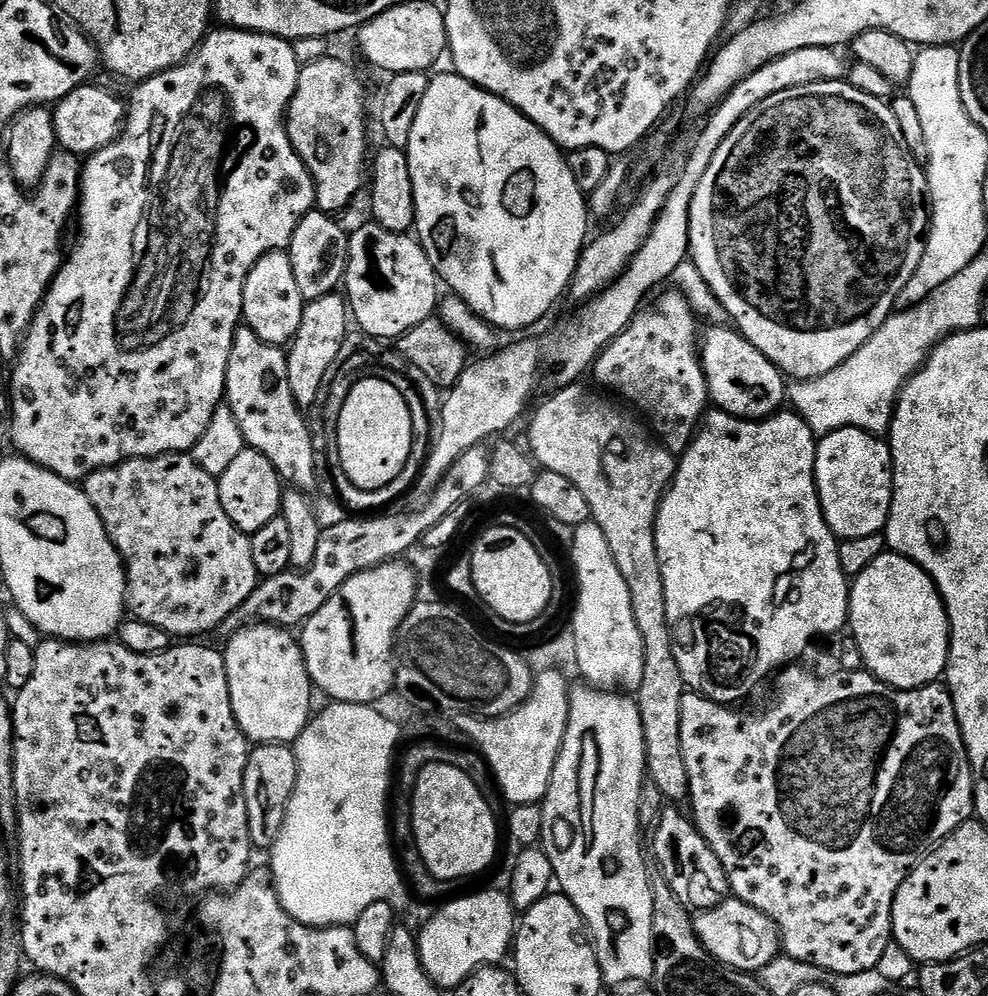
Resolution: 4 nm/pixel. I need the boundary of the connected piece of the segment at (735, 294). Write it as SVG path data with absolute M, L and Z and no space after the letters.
M827 80L810 86L798 86L794 90L782 90L782 94L774 94L774 98L770 98L766 104L754 106L754 110L750 110L750 114L746 114L746 118L739 120L734 126L734 130L730 130L726 142L722 142L722 146L718 146L718 154L714 154L714 158L710 162L710 170L706 170L706 174L702 174L702 182L698 182L698 190L694 194L694 202L690 206L690 242L688 243L688 251L692 263L698 266L698 270L702 270L702 278L706 278L710 290L714 290L718 302L722 302L722 306L729 314L731 323L735 325L741 334L754 347L762 350L762 354L766 354L766 358L770 358L772 365L779 368L785 377L796 382L813 380L822 374L830 374L830 370L842 366L842 362L846 362L846 358L850 358L850 354L857 352L892 315L896 308L898 294L902 294L902 286L906 286L906 282L910 282L910 278L914 274L914 270L918 270L918 262L922 262L922 254L926 250L928 229L930 227L930 204L926 199L927 196L927 171L922 167L921 161L916 160L910 154L910 150L906 146L906 138L902 138L902 130L898 126L898 121L894 119L892 109L885 101L870 98L870 94L862 94L862 90L858 90L853 84L844 80Z

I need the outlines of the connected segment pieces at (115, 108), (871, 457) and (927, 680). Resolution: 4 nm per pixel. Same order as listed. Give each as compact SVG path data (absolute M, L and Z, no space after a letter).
M89 82L81 88L75 88L66 98L57 100L52 108L53 129L56 131L56 143L63 151L77 158L87 158L93 152L110 146L124 130L126 119L125 101L120 101L112 92L104 88L95 88Z
M857 428L834 430L829 436L819 437L816 445L816 492L820 495L820 505L824 511L826 522L833 534L840 540L881 535L888 527L888 515L892 509L892 450L889 441L879 436L874 436L871 432L858 430Z
M891 550L874 558L874 562L870 562L870 566L866 566L866 570L851 581L848 624L852 628L851 639L864 660L864 668L891 688L922 688L926 684L937 683L945 675L950 639L948 611L944 608L944 599L936 583L913 560Z

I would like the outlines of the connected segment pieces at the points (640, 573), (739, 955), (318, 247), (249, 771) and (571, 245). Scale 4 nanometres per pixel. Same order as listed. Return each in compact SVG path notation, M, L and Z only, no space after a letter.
M577 382L561 387L561 392L554 393L536 413L531 413L532 425L528 428L527 447L533 461L543 471L563 474L570 478L570 482L574 482L574 486L578 486L578 490L582 490L586 502L590 502L592 520L600 527L602 534L606 534L610 554L614 554L614 562L618 562L618 570L622 570L622 578L626 578L630 606L634 606L634 622L638 622L638 634L642 634L644 647L644 669L642 686L638 689L638 703L648 759L646 776L654 782L654 786L658 786L665 801L684 802L688 800L688 775L686 762L682 758L682 698L686 685L674 658L672 631L666 618L666 590L656 549L656 515L660 501L664 499L676 474L678 460L666 451L643 423L635 424L626 413L619 412L614 405L607 404L602 397L595 396L582 385Z
M735 898L723 900L716 908L696 912L692 925L698 942L702 942L708 953L739 972L759 973L761 968L782 952L780 927L766 914L762 914L762 910L754 910L754 906Z
M319 210L308 212L298 222L294 230L294 238L290 242L287 254L294 266L294 278L298 282L298 290L302 290L302 298L305 302L317 300L323 296L331 296L337 291L336 288L345 283L348 274L348 237L349 233L339 224L339 219L333 218L329 213Z
M256 744L249 751L244 775L246 818L250 838L257 849L271 849L284 825L284 815L298 778L296 753L286 744Z
M449 74L449 76L433 75L428 82L426 98L422 98L422 106L418 106L418 118L414 118L414 130L410 130L408 143L408 165L410 178L414 182L414 206L416 207L415 235L424 247L424 253L430 258L437 277L445 285L449 284L451 291L474 310L486 323L497 330L503 328L528 328L536 324L556 303L560 295L569 291L572 275L576 273L576 263L580 261L580 253L586 247L589 239L588 220L590 213L586 194L578 190L578 182L574 182L574 174L570 174L567 155L547 134L530 118L526 118L513 104L508 104L501 98L471 84L466 78Z

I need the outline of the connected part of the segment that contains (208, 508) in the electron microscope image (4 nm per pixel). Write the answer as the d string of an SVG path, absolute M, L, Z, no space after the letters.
M170 452L167 456L124 460L112 468L100 468L97 472L91 472L82 482L82 487L86 498L90 498L94 510L98 510L98 518L102 518L106 534L112 539L114 546L120 552L120 557L124 560L128 584L126 608L135 619L150 622L150 626L158 626L158 630L162 630L170 638L204 638L207 632L212 632L215 628L219 629L225 618L237 615L246 602L246 598L250 598L250 594L256 589L258 577L254 558L250 554L252 541L249 533L240 532L234 526L234 522L230 522L226 510L222 510L222 498L217 477L206 474L206 470L202 470L202 466L198 466L198 462L193 460L191 455L183 452Z

